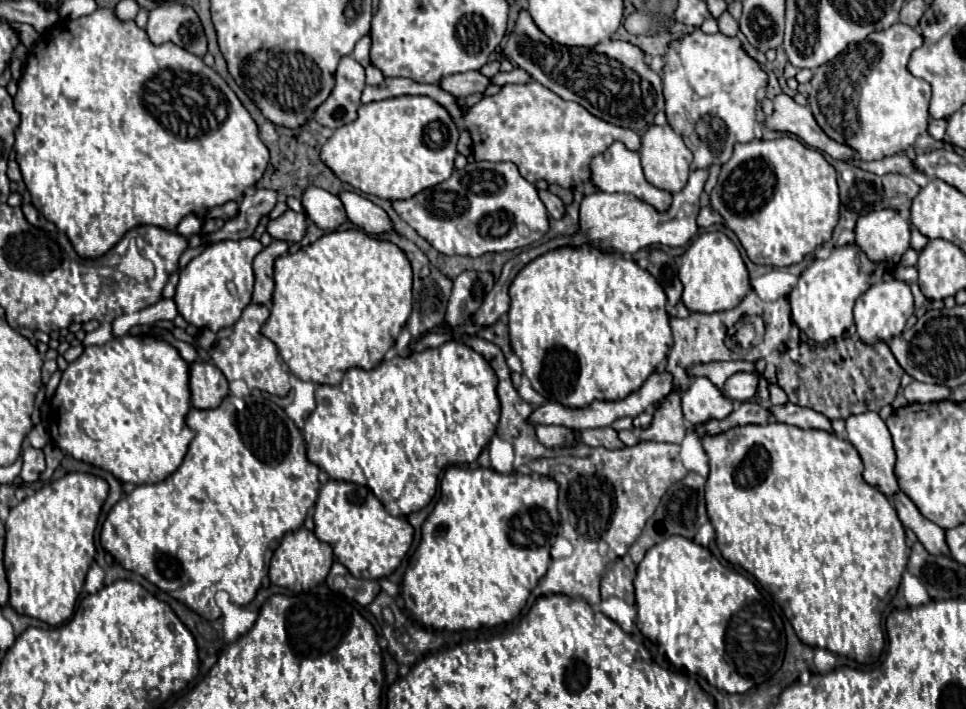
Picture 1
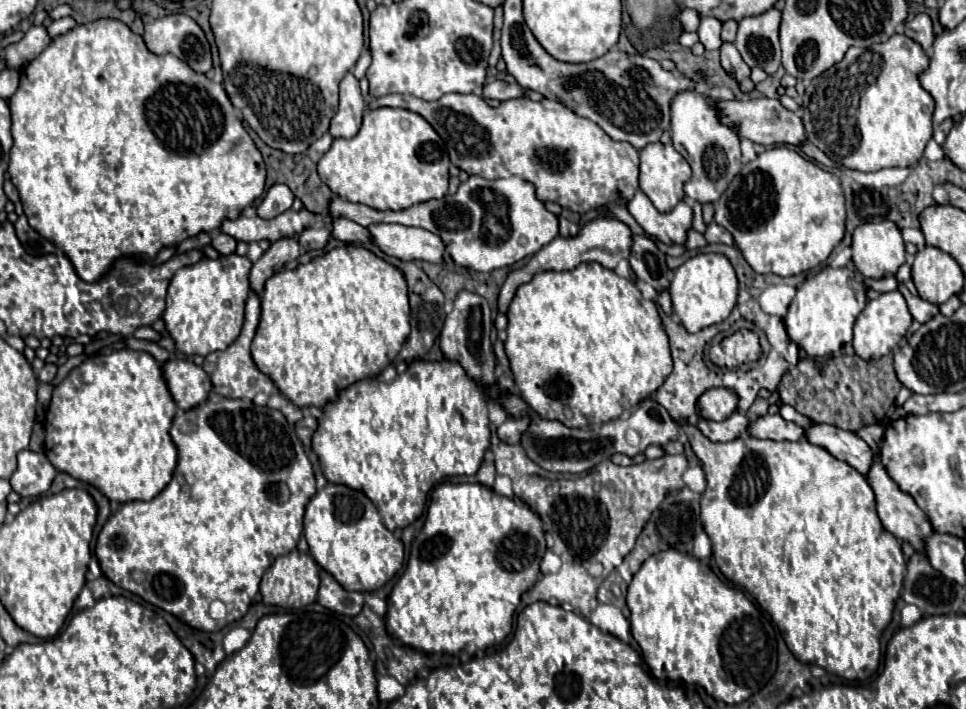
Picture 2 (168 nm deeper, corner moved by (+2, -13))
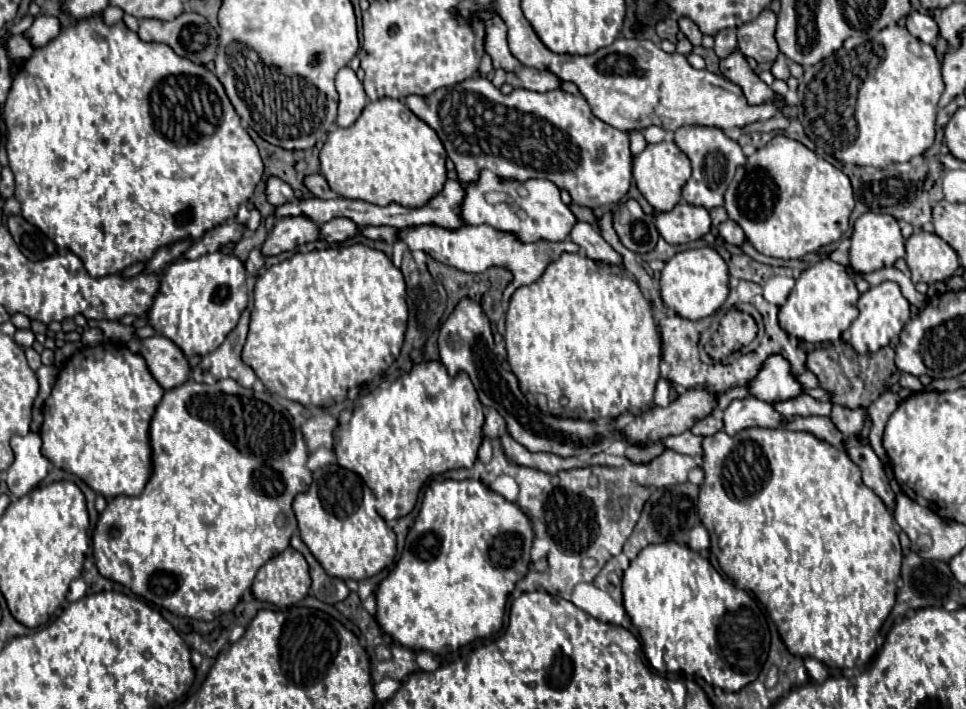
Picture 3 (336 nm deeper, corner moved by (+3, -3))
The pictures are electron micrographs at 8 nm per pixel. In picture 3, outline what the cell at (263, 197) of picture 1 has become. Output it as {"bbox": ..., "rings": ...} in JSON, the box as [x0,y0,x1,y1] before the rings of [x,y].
{"bbox":[266,177,298,205],"rings":[[[270,177],[270,179],[268,179],[266,191],[268,191],[268,201],[270,201],[272,205],[284,205],[284,203],[290,203],[290,201],[298,201],[298,199],[294,197],[292,187],[290,187],[288,183],[280,181],[278,177]]]}

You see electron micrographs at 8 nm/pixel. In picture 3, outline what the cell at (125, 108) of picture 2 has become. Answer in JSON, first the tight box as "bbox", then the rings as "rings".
{"bbox":[4,15,264,277],"rings":[[[100,15],[88,17],[60,31],[46,47],[40,47],[22,65],[20,73],[14,77],[10,95],[4,103],[6,115],[6,149],[8,167],[16,179],[16,199],[22,207],[22,217],[46,233],[60,249],[68,249],[78,255],[92,277],[104,277],[110,273],[120,273],[134,263],[146,263],[164,245],[172,245],[182,239],[200,239],[208,229],[222,225],[236,217],[238,207],[244,205],[254,193],[262,179],[264,165],[256,143],[250,139],[246,129],[240,125],[222,83],[206,67],[192,63],[176,55],[164,43],[144,43],[134,31],[130,31],[122,21],[116,25],[106,25]]]}

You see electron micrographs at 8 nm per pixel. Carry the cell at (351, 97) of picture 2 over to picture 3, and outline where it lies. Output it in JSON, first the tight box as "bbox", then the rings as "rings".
{"bbox":[336,67,366,127],"rings":[[[344,67],[336,77],[336,89],[340,93],[340,105],[338,105],[338,125],[350,127],[362,113],[366,105],[366,93],[356,77],[356,73],[350,67]]]}

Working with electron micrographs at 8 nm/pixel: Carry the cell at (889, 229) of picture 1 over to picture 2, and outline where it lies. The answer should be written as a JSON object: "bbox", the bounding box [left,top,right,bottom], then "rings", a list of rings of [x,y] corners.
{"bbox":[853,221,905,279],"rings":[[[891,221],[863,223],[853,231],[853,263],[863,277],[881,279],[895,275],[905,263],[905,243],[901,231]]]}

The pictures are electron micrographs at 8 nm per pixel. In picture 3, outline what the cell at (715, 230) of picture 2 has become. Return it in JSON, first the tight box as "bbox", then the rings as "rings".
{"bbox":[720,219,746,245],"rings":[[[730,219],[720,225],[720,235],[722,235],[722,239],[724,239],[726,243],[730,243],[730,245],[742,245],[742,243],[746,241],[746,235],[744,235],[744,231],[740,229],[740,225],[738,225],[736,221],[730,221]]]}

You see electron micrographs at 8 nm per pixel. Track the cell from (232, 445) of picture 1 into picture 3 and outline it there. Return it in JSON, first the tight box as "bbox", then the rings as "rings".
{"bbox":[92,381,312,621],"rings":[[[186,381],[180,387],[174,387],[164,393],[162,401],[158,403],[154,417],[150,421],[150,449],[152,449],[152,475],[144,487],[144,491],[136,497],[114,497],[108,501],[104,513],[100,515],[94,535],[92,535],[92,547],[94,547],[94,561],[102,577],[116,581],[124,587],[128,587],[134,595],[146,599],[152,605],[164,607],[174,615],[180,617],[192,617],[192,619],[204,619],[212,621],[222,613],[228,613],[236,607],[240,601],[242,593],[252,585],[256,571],[274,555],[282,553],[288,543],[292,533],[296,531],[296,517],[292,513],[292,499],[306,491],[312,481],[312,473],[306,467],[308,459],[308,449],[302,439],[300,429],[294,425],[290,413],[276,401],[276,397],[268,391],[256,391],[256,389],[246,389],[238,385],[236,381],[218,381],[214,385],[206,383],[196,383],[196,381]]]}

